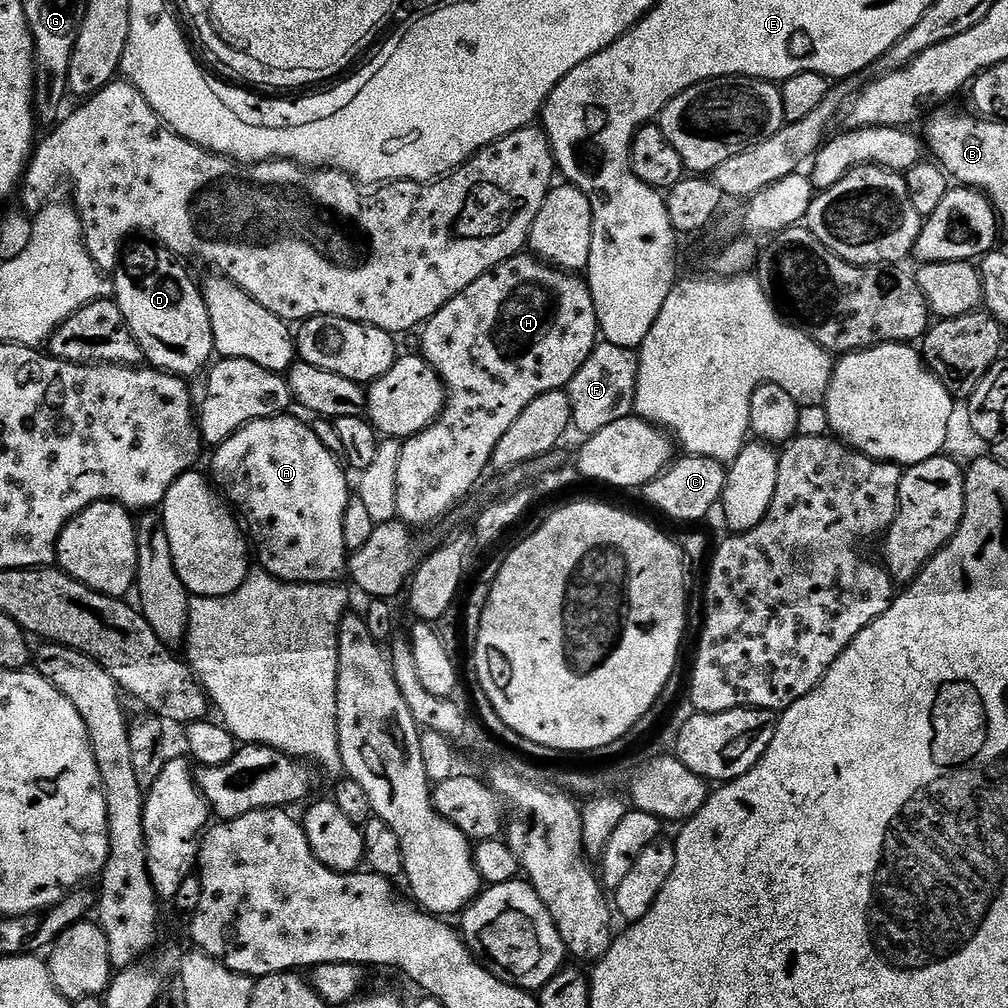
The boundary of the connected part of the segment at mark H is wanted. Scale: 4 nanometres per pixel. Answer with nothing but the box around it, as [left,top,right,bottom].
[397,254,599,530]

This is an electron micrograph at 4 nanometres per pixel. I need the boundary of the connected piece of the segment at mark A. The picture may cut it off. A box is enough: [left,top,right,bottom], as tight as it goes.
[211,414,350,584]

